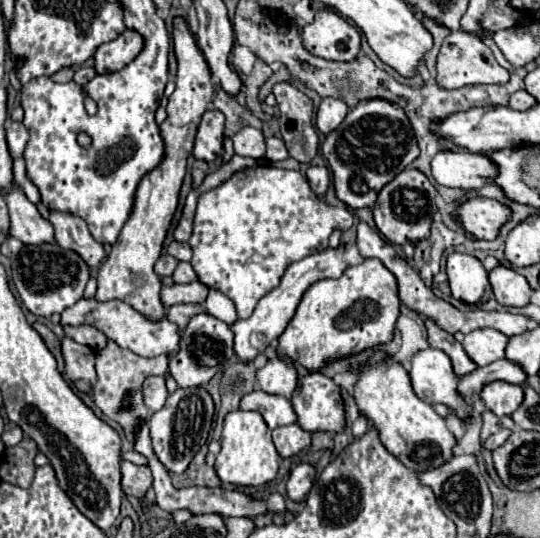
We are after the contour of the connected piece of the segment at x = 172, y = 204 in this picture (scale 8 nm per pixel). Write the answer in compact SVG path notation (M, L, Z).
M174 17L172 41L174 41L178 73L176 73L176 89L168 97L168 105L166 105L168 117L160 125L160 135L164 139L164 159L158 167L154 167L154 171L146 173L140 179L134 195L132 213L124 223L116 243L112 245L108 259L100 265L98 291L96 291L96 301L104 303L108 299L118 299L132 305L136 311L142 311L150 319L164 317L164 307L160 301L162 283L160 283L160 277L154 273L154 263L160 257L166 231L178 207L178 193L182 187L182 179L186 175L186 159L192 153L200 119L214 95L210 67L184 17Z

